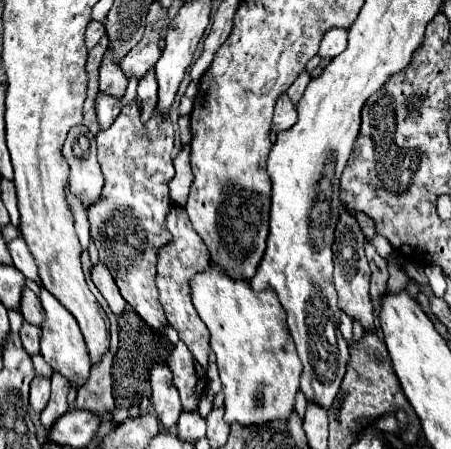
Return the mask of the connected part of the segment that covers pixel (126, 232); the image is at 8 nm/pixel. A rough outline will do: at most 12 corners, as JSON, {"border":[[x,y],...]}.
{"border":[[125,105],[95,137],[91,237],[123,299],[163,335],[173,125]]}

